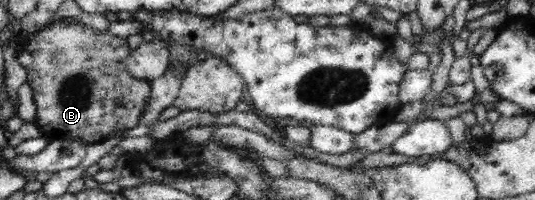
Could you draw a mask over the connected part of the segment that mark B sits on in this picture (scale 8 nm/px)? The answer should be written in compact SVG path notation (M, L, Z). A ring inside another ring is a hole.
M57 19L49 25L45 25L39 30L39 32L32 33L29 36L26 49L33 57L32 63L26 68L27 76L26 82L32 88L33 100L36 106L36 114L34 118L34 124L42 131L44 136L47 136L51 140L75 140L81 143L98 143L104 139L114 136L117 130L123 131L126 128L133 129L140 124L143 111L146 110L146 104L150 102L150 83L146 80L139 80L129 74L126 66L126 60L129 58L131 48L128 45L128 41L119 36L113 36L108 30L99 31L91 27L86 27L77 20L65 20Z

